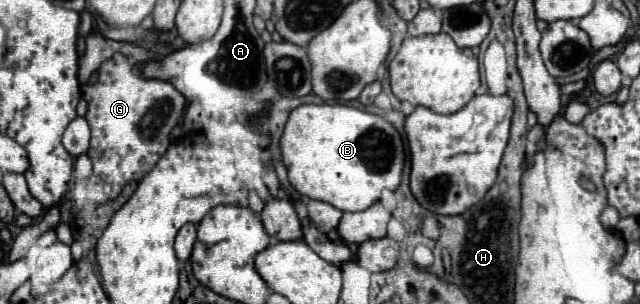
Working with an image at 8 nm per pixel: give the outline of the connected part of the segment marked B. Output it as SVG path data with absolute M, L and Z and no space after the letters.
M302 104L292 110L280 138L282 162L302 198L358 212L380 200L382 190L396 190L406 160L398 130L378 114L346 104Z

